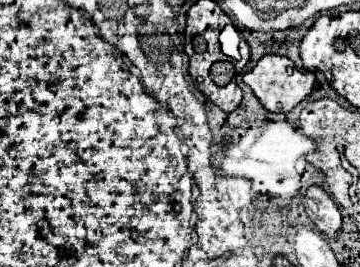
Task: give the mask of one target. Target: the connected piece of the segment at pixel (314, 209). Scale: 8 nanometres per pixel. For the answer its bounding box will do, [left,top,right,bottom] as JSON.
[306,186,342,240]

